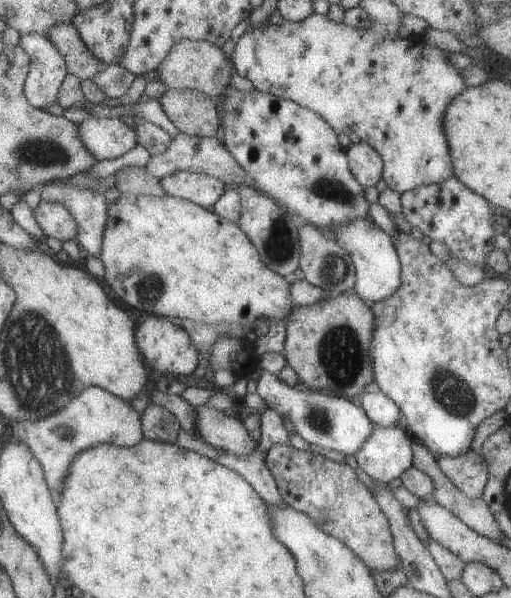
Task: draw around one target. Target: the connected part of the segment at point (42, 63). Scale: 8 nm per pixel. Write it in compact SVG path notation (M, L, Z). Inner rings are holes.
M26 33L21 35L20 43L32 60L26 99L38 109L59 103L60 87L70 76L66 59L47 35Z

